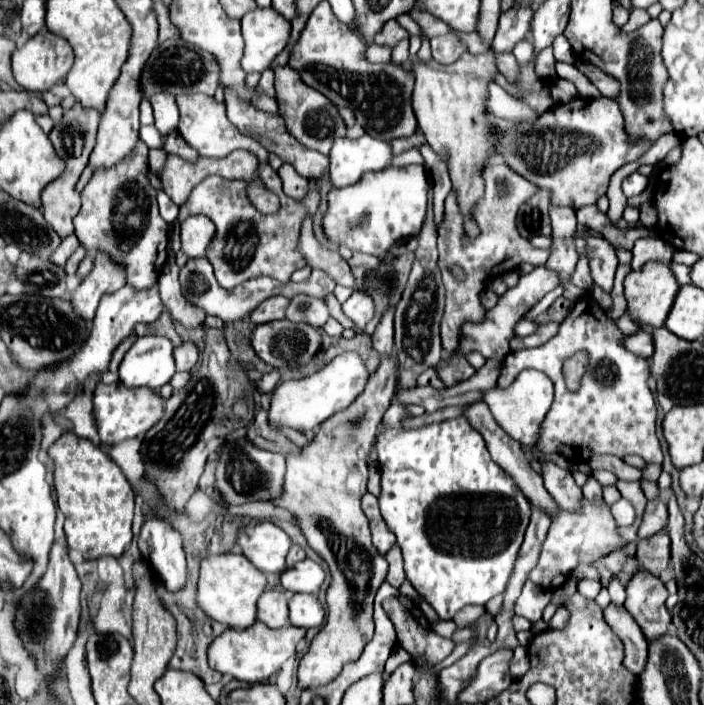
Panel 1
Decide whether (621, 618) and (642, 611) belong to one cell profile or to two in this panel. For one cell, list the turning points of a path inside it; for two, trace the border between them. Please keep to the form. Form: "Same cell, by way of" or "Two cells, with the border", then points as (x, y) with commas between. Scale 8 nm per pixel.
Two cells, with the border (624, 606), (636, 619), (636, 622), (649, 641)

